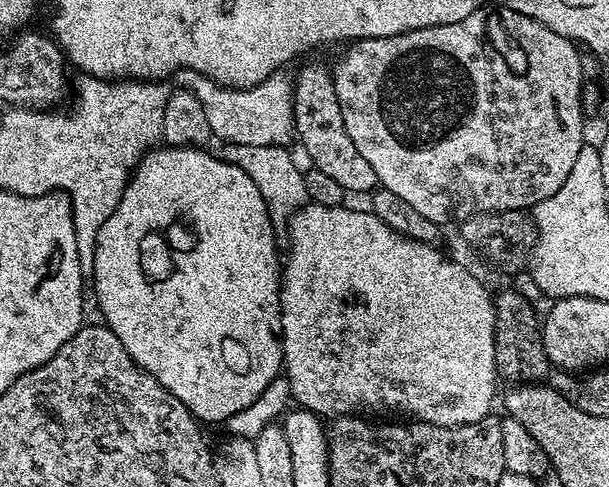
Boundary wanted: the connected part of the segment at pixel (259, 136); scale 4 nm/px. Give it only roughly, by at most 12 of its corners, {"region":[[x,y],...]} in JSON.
{"region":[[192,68],[173,76],[220,141],[282,148],[296,139],[295,81],[275,72],[229,88]]}

